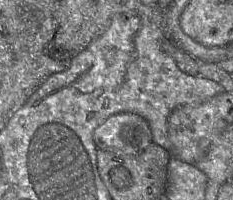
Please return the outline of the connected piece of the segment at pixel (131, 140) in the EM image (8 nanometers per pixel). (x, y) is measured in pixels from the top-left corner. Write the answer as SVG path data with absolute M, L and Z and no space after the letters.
M123 112L110 116L93 134L98 150L116 155L138 155L152 142L148 122L135 113Z

